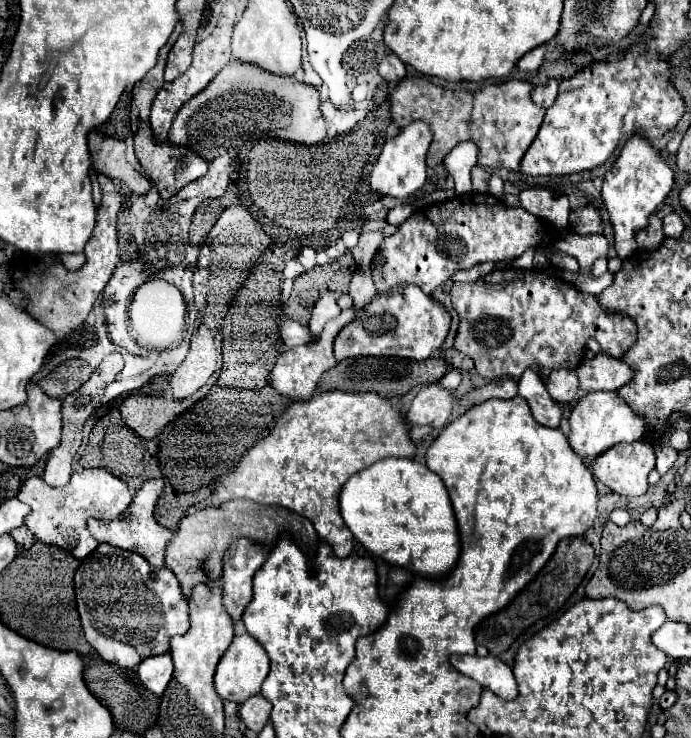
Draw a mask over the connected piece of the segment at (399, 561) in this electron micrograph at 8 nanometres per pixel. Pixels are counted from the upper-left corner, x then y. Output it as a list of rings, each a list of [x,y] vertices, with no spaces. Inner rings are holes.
[[[387,458],[371,464],[369,468],[357,472],[351,476],[339,494],[339,506],[341,516],[347,524],[347,528],[353,532],[355,540],[373,556],[383,558],[395,568],[409,570],[415,576],[439,580],[447,576],[461,552],[461,540],[459,530],[455,522],[455,514],[451,508],[449,494],[445,490],[445,484],[439,476],[433,476],[431,470],[425,464],[419,464],[415,460],[403,460],[403,458]]]

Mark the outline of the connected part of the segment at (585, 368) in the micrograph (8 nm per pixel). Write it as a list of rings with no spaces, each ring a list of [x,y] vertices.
[[[597,354],[577,368],[577,376],[585,392],[619,390],[633,378],[633,370],[623,360],[611,358],[609,354]]]

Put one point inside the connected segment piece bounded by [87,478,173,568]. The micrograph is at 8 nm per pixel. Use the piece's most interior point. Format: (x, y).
(137, 530)

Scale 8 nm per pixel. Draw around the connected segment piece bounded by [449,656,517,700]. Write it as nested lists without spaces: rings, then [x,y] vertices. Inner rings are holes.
[[[451,656],[449,662],[457,672],[477,680],[483,688],[489,688],[499,698],[513,700],[517,696],[517,684],[515,684],[513,672],[499,658],[495,658],[495,656],[485,656],[485,658],[481,658],[481,656]]]

